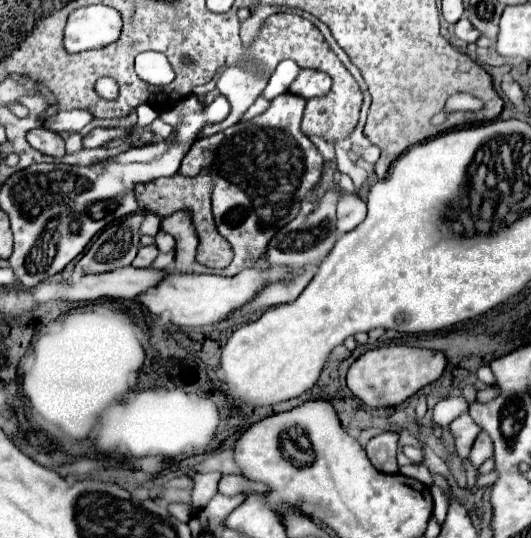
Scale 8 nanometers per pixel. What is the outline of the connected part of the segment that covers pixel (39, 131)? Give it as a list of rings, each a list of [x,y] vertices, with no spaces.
[[[46,126],[30,130],[26,138],[28,138],[30,146],[40,150],[42,154],[48,154],[48,156],[54,156],[54,158],[64,156],[64,138],[62,138],[62,134],[50,130]]]

